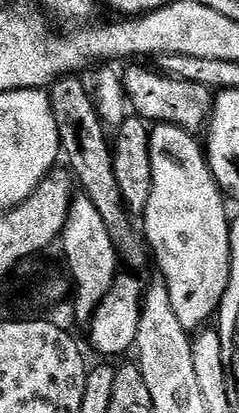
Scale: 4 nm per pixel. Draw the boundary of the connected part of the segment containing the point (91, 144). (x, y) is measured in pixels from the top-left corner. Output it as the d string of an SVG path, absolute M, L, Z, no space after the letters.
M79 76L60 77L47 90L50 107L54 111L54 123L58 123L58 139L63 160L68 160L70 170L79 192L98 207L102 220L110 231L110 239L116 252L120 254L123 264L129 270L137 271L144 264L149 264L150 253L142 240L141 234L132 230L130 214L124 205L122 191L118 187L118 178L114 175L112 149L108 135L104 135L106 127L96 111L95 102L87 84L80 82Z

